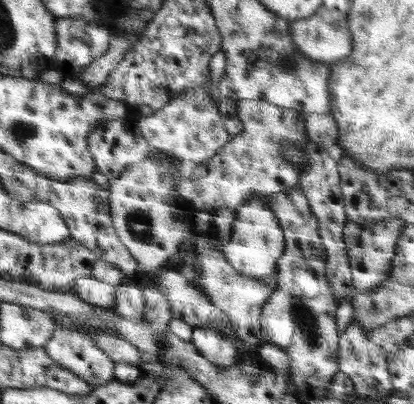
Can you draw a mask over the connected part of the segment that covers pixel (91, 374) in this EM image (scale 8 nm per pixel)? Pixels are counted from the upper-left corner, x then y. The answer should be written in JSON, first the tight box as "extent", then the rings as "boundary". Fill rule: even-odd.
{"extent":[43,327,116,387],"boundary":[[[57,327],[43,348],[58,365],[84,378],[93,387],[106,385],[115,379],[116,362],[89,335]]]}

